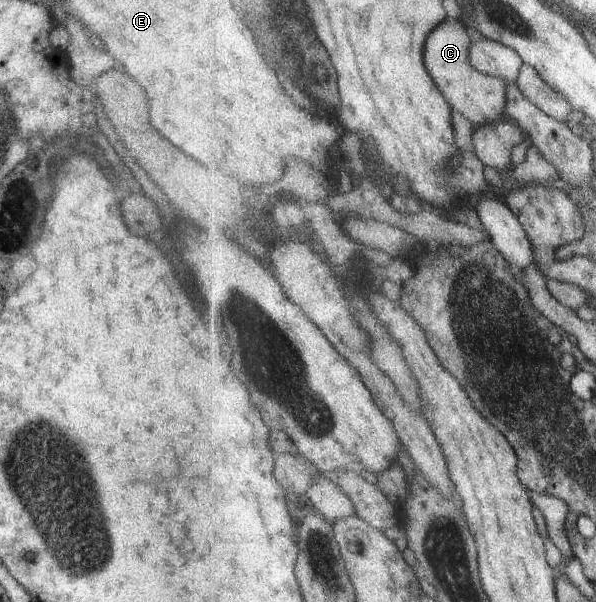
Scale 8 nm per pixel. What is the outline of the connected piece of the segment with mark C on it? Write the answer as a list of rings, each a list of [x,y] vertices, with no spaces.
[[[463,18],[443,22],[433,33],[433,39],[429,39],[427,67],[449,103],[453,103],[455,111],[465,115],[475,125],[487,125],[501,119],[507,111],[507,83],[501,77],[485,75],[471,63],[471,47],[475,38]]]

